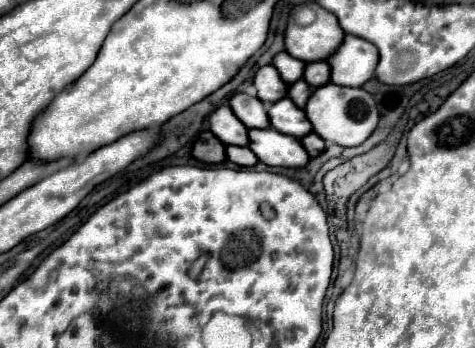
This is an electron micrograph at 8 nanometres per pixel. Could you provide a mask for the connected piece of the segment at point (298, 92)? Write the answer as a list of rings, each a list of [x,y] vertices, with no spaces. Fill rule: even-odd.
[[[298,79],[296,83],[288,85],[288,97],[290,97],[300,109],[304,107],[304,103],[306,103],[310,91],[312,91],[312,89],[308,87],[308,83],[304,83],[304,79]]]

